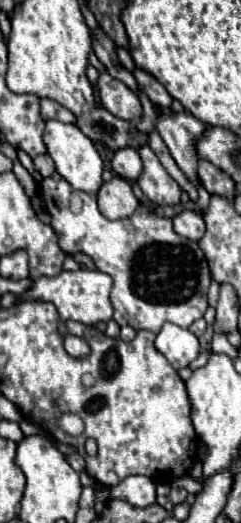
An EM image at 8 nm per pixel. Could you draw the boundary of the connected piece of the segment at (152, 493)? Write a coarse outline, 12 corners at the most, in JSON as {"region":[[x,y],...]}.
{"region":[[130,475],[110,487],[110,495],[132,507],[156,503],[156,485]]}

